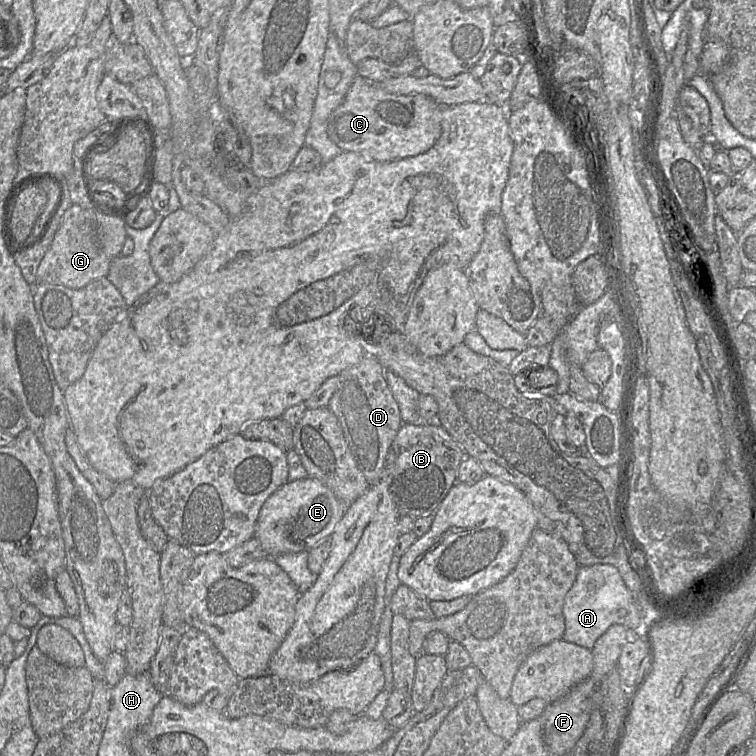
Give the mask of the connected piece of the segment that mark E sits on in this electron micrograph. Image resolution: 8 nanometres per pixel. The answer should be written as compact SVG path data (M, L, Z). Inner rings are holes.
M306 477L293 482L288 481L264 502L258 515L254 538L258 539L270 558L283 554L308 552L321 541L328 540L331 537L345 509L346 507L334 493L317 479Z

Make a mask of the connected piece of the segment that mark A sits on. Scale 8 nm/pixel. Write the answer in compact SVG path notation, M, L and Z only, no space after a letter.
M611 564L579 566L576 580L564 599L563 615L563 639L588 649L592 649L596 640L613 624L634 630L642 622L639 601L627 588L619 570Z

